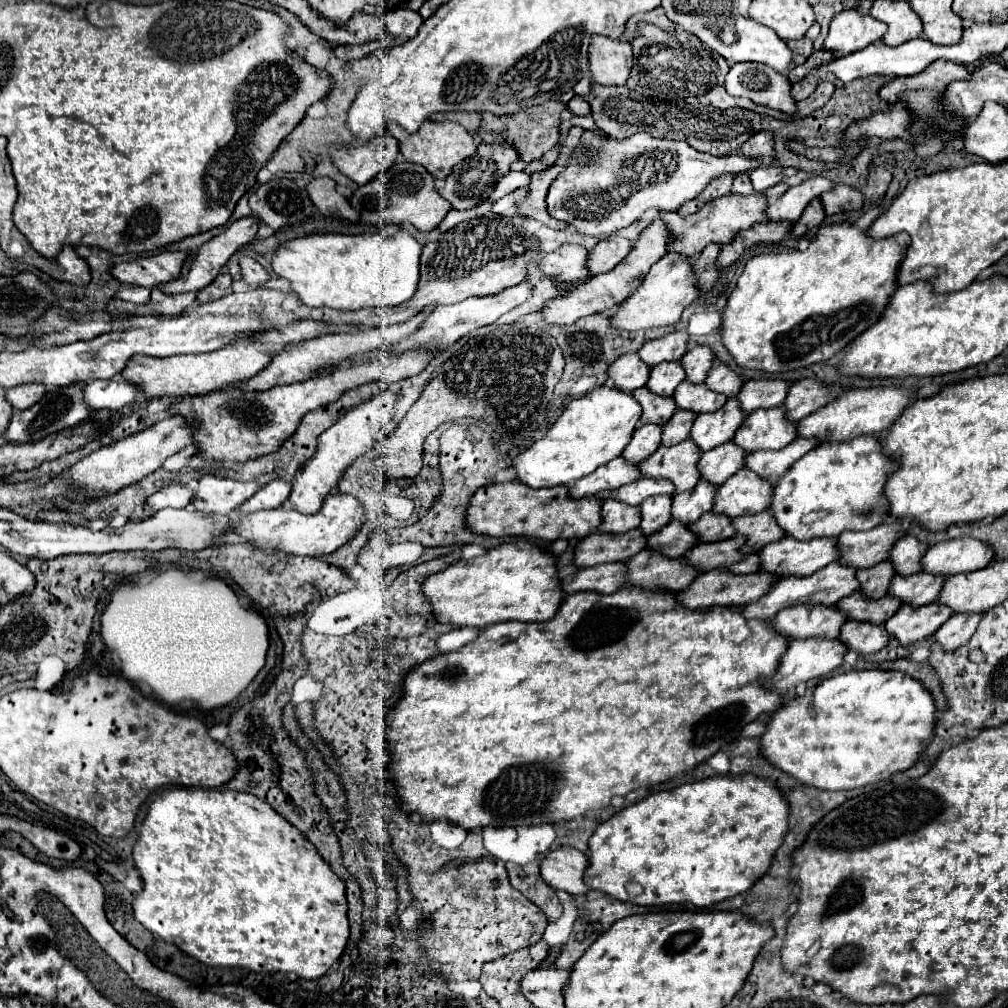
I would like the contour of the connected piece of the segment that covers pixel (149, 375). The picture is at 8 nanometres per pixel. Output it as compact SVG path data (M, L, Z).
M235 343L223 347L215 353L201 353L201 355L173 355L173 357L147 357L137 355L127 363L123 369L123 379L131 379L143 391L147 399L153 397L183 397L183 395L205 395L225 385L235 385L245 379L255 377L271 357L267 353L259 353L251 343Z

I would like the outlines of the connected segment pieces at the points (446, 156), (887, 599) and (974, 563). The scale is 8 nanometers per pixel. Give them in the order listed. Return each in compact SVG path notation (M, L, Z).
M427 121L427 123L423 123L423 127L419 127L419 131L415 135L407 133L397 123L387 123L387 131L399 141L399 151L407 161L423 165L437 179L445 179L451 173L453 165L475 155L475 149L477 149L471 133L451 121Z
M855 591L849 597L843 597L837 607L849 617L859 621L871 621L871 623L885 623L901 605L901 599L893 595L885 595L881 599L869 599L861 591Z
M963 537L929 547L923 557L923 569L935 575L957 575L987 567L993 561L991 547L977 539Z

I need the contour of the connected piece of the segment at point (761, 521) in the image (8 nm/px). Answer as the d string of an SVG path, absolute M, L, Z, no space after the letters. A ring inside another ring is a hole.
M763 511L763 513L755 513L755 515L743 515L743 517L735 517L733 519L733 527L737 529L739 535L747 537L747 545L743 547L745 553L759 553L761 547L779 541L783 535L783 531L779 531L779 525L775 523L775 519L771 519L771 511Z

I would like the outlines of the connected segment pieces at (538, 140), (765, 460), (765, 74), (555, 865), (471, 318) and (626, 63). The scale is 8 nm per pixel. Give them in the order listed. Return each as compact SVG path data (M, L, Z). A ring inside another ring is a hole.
M547 101L539 107L529 107L527 111L519 111L515 115L491 115L491 113L479 113L481 115L481 127L479 137L483 143L507 143L519 151L519 159L525 163L531 163L535 159L541 159L545 151L557 145L559 141L559 113L565 109L561 101Z
M795 439L787 447L779 451L755 451L745 459L745 467L755 471L763 479L779 481L783 473L791 467L791 463L799 461L807 451L815 449L815 439Z
M735 63L725 77L725 89L733 97L747 97L757 105L767 105L767 107L785 111L789 115L795 113L795 101L789 95L789 89L791 89L789 79L779 71L775 71L773 67L767 67L765 63Z
M559 847L549 851L541 861L541 877L547 885L571 895L585 895L589 887L583 881L583 873L589 865L589 857L575 847Z
M519 283L515 287L507 287L503 289L501 293L497 295L487 295L487 297L469 297L461 303L455 303L455 305L437 305L431 309L431 313L427 315L427 319L423 321L423 325L411 333L407 339L399 341L399 343L393 343L393 347L389 347L387 351L383 351L383 355L393 355L393 353L403 353L403 351L411 351L411 349L427 349L427 351L441 351L449 345L453 345L455 341L459 341L463 335L479 329L479 327L485 327L485 325L491 325L493 321L497 321L503 313L511 311L513 307L521 305L531 293L531 285L529 283Z
M593 35L589 51L589 71L593 83L625 85L633 67L633 51L629 43Z

